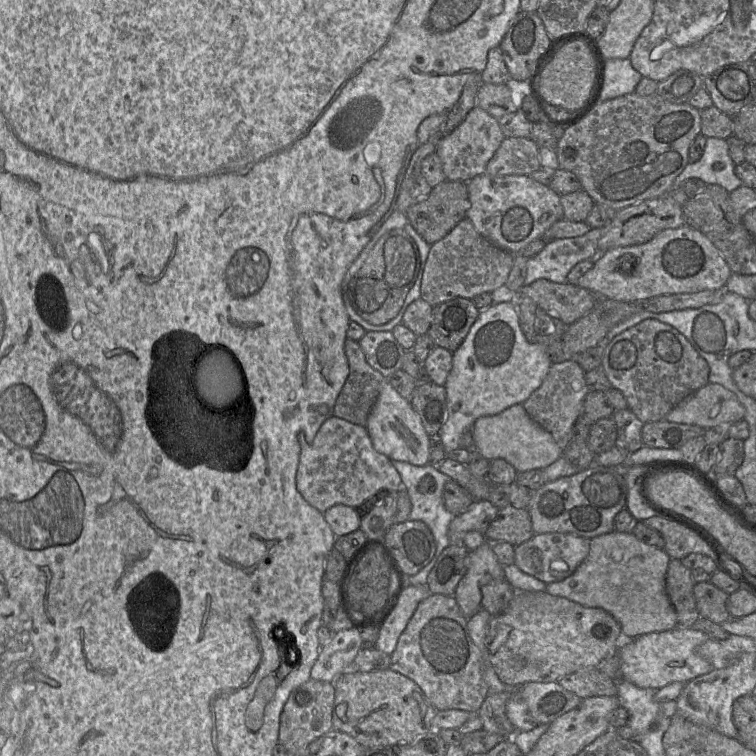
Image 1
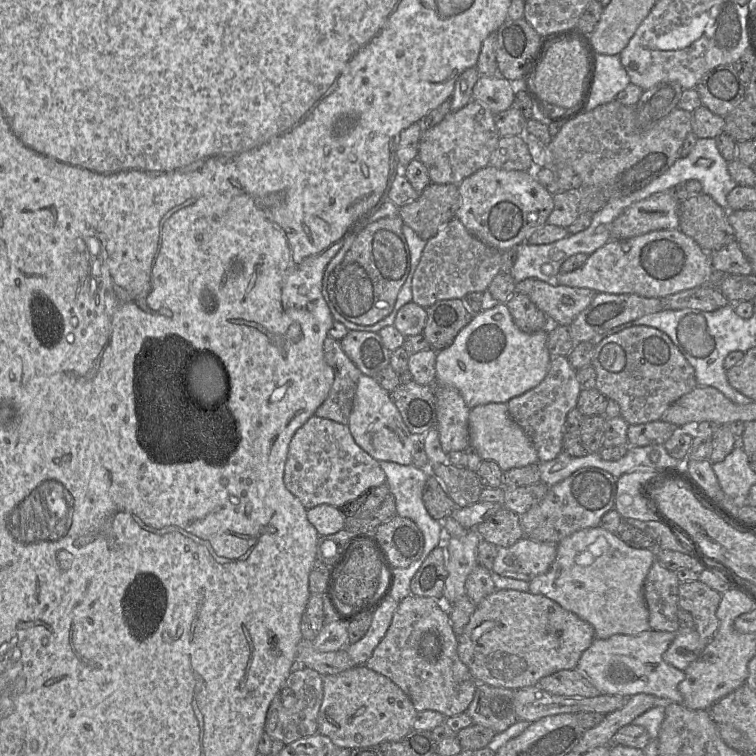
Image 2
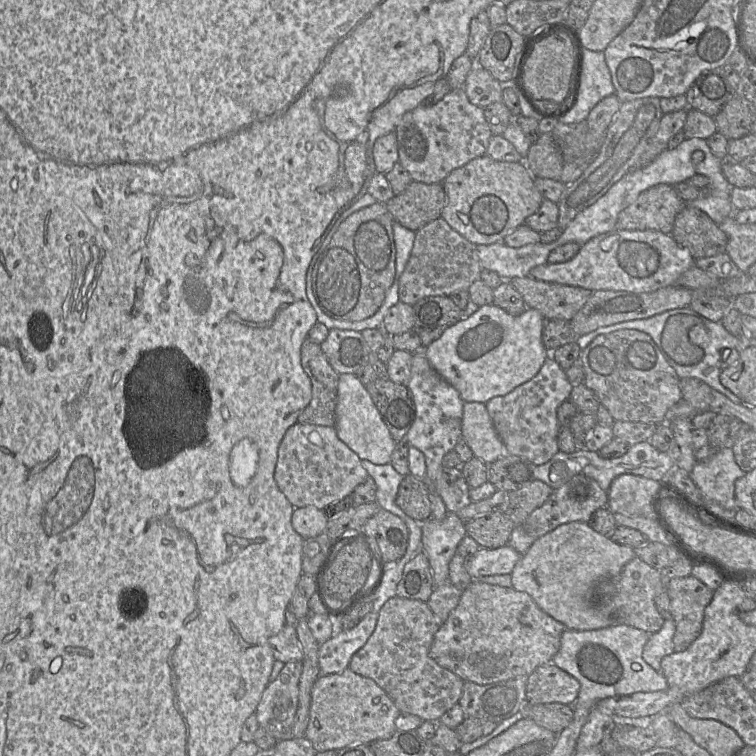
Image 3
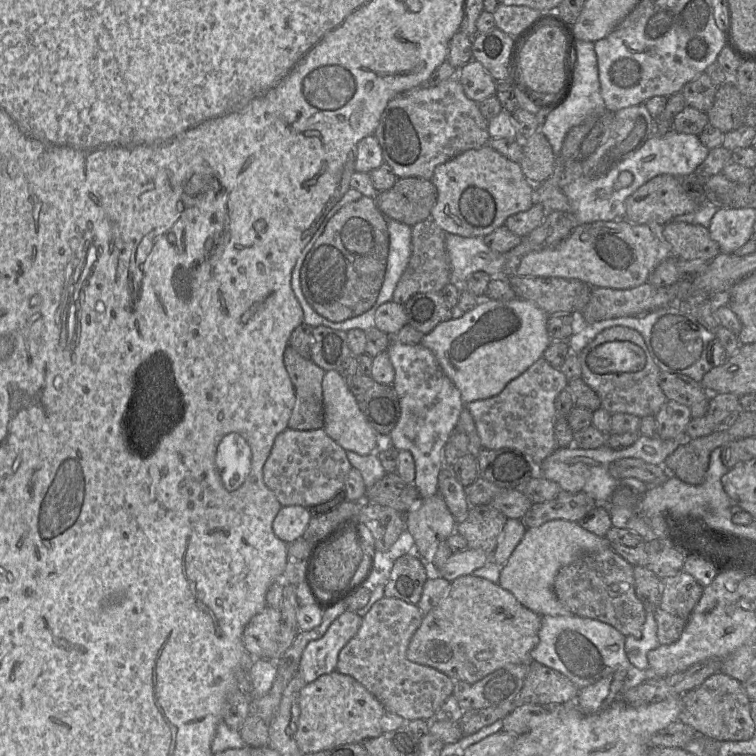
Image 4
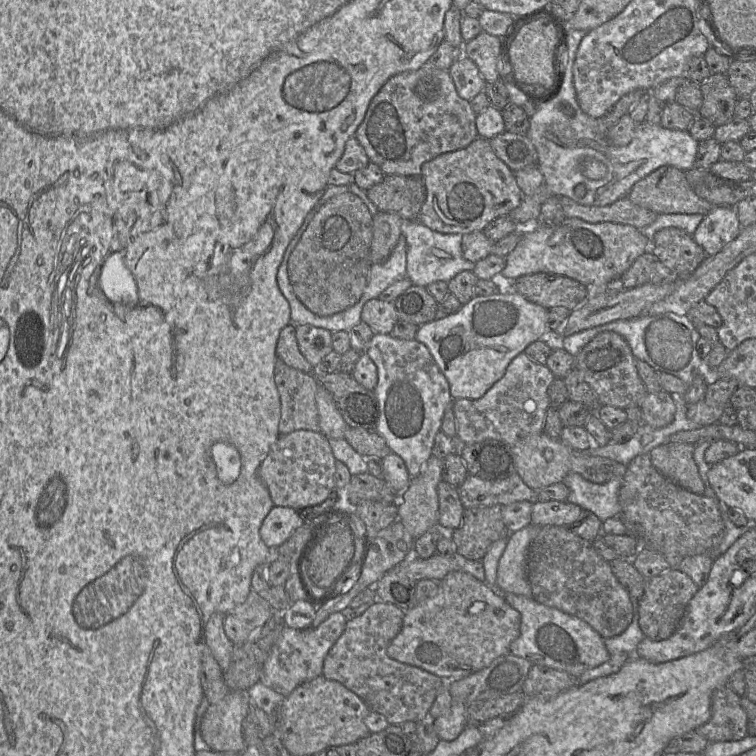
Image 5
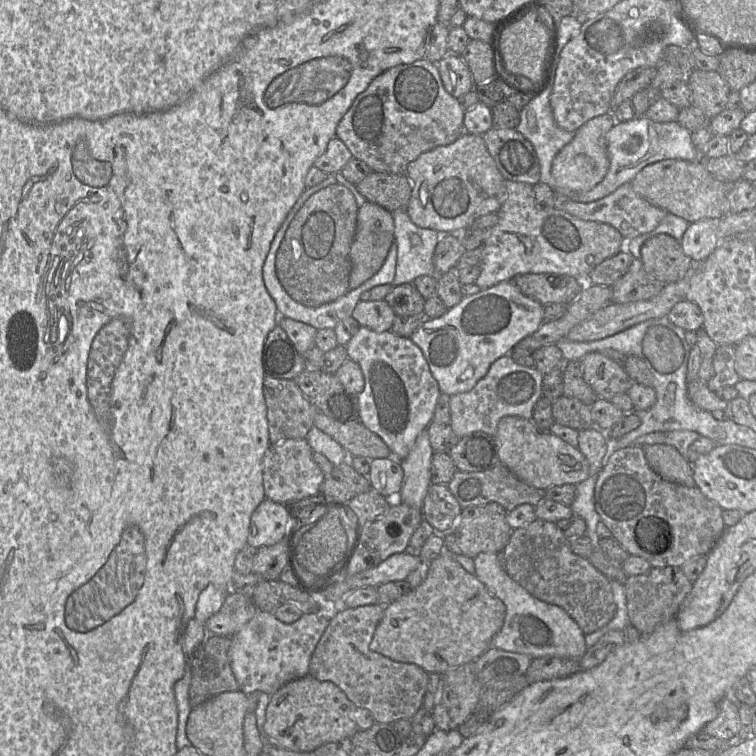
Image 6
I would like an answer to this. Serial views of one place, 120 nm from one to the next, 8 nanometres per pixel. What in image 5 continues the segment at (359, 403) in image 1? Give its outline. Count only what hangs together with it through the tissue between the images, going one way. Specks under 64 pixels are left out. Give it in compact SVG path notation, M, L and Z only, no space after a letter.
M277 359L274 380L281 402L279 435L298 430L319 432L317 376L294 369Z

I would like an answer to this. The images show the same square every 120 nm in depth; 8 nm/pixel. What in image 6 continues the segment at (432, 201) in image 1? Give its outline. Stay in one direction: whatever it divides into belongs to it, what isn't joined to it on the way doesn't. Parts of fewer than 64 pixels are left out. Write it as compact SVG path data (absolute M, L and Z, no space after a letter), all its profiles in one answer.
M372 171L356 184L358 192L368 201L393 212L406 210L412 183L405 174L389 174Z

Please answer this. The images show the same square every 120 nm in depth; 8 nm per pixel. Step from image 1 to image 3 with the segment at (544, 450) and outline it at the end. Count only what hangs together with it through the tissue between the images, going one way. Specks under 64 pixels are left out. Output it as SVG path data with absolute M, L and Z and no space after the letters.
M465 402L462 417L462 438L474 457L490 464L509 454L499 438L485 403Z

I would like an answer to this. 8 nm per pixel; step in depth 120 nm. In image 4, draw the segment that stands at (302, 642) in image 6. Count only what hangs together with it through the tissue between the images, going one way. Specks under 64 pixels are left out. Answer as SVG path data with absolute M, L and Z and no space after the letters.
M345 611L331 623L323 637L307 644L298 668L306 684L336 671L340 651L356 635L361 621L362 617L356 613Z

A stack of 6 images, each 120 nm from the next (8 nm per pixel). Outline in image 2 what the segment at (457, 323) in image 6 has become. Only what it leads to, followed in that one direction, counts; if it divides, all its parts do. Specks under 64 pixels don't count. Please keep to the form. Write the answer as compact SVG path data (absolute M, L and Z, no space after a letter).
M505 303L476 313L471 322L455 337L453 343L437 352L436 382L457 390L469 409L489 403L507 403L537 386L546 376L551 355L547 348L547 330L526 333L514 323Z

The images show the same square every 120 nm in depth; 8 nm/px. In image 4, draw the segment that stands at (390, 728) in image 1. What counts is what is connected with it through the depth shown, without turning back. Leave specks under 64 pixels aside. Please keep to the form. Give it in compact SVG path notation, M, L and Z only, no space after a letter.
M337 671L306 684L299 692L299 706L295 738L303 754L326 751L343 744L362 744L384 733L380 720L386 710L381 702L355 678Z

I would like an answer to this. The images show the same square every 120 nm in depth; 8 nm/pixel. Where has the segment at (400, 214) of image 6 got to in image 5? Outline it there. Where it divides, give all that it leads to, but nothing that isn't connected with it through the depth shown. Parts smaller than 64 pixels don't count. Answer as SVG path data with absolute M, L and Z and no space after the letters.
M403 220L401 235L407 242L406 277L413 285L427 287L436 281L448 282L462 271L472 271L475 263L467 260L462 252L463 234L434 231L419 220Z

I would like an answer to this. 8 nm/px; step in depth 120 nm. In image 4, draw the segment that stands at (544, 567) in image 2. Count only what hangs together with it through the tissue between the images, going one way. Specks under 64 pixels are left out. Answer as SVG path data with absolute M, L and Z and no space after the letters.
M467 549L461 553L453 553L441 568L435 568L432 573L452 582L464 575L471 575L474 570L483 567L491 561L491 555L479 549Z

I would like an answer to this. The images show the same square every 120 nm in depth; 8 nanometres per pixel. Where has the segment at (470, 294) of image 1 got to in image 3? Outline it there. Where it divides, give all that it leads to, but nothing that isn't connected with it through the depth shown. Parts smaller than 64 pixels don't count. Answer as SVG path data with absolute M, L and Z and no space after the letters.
M443 218L435 219L415 233L415 240L407 265L399 279L399 301L413 306L430 296L447 296L468 288L479 280L482 268L476 244L455 231Z

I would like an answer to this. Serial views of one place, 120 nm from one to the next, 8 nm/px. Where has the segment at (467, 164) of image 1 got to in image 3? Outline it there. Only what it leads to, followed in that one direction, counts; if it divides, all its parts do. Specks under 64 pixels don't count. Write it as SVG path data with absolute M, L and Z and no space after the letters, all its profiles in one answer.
M464 88L451 89L434 105L420 104L405 113L394 130L397 137L398 163L417 182L443 183L456 168L487 152L491 129L482 107L472 104Z

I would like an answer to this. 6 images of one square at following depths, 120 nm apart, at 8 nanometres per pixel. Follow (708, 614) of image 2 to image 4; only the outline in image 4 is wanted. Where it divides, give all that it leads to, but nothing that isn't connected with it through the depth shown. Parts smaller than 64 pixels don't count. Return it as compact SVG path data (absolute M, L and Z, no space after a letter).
M683 571L661 581L662 596L654 617L659 643L669 645L682 635L704 588Z

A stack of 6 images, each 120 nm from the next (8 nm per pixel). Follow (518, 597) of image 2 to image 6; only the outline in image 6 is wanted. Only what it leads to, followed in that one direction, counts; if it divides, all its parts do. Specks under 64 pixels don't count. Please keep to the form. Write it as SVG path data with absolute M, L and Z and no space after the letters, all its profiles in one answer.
M444 551L436 559L430 561L425 580L407 595L385 606L383 618L369 646L372 651L397 662L416 664L427 673L443 674L455 667L475 661L490 647L493 647L491 642L503 626L506 607L452 555Z

